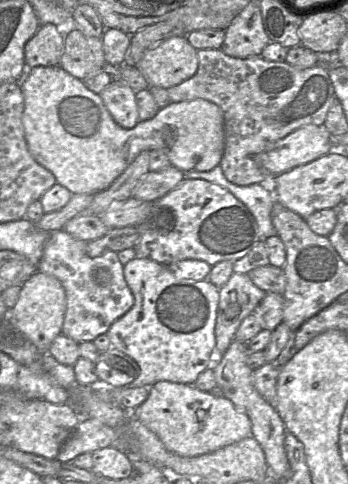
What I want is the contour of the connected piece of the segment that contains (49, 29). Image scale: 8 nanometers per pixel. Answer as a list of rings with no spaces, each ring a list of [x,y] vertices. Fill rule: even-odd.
[[[53,24],[40,25],[24,47],[26,71],[37,66],[56,66],[64,50],[64,31]]]

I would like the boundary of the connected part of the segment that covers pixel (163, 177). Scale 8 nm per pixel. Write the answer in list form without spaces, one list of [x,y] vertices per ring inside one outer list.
[[[172,165],[160,171],[149,171],[133,189],[131,197],[154,202],[175,189],[184,180],[184,173]]]

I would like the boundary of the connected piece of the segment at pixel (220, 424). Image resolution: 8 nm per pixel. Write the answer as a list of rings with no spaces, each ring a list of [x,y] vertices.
[[[158,381],[150,386],[147,399],[130,412],[131,417],[139,420],[158,436],[168,451],[180,456],[207,454],[251,436],[251,421],[244,411],[238,409],[226,397],[214,397],[209,391],[203,392],[191,384]]]

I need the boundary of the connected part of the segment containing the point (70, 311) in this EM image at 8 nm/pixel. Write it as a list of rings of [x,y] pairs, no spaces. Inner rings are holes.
[[[64,229],[52,231],[46,241],[38,271],[57,278],[66,294],[62,333],[76,342],[93,341],[107,333],[110,326],[134,304],[134,296],[124,278],[124,266],[117,252],[107,251],[96,257],[86,253],[89,241],[71,236]]]

